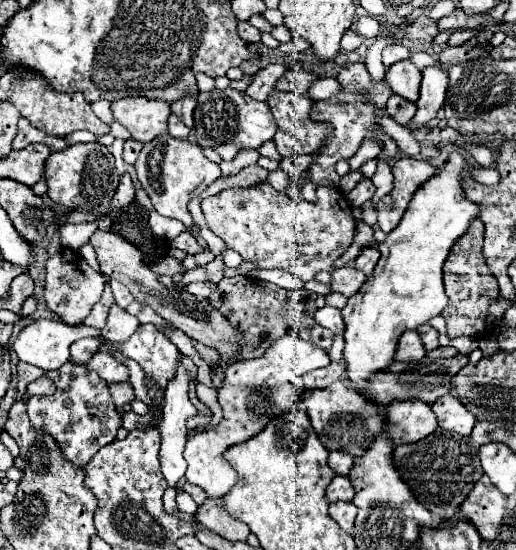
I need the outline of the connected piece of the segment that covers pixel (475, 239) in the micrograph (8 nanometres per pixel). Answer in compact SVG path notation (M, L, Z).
M472 219L472 227L458 239L456 247L448 253L448 259L444 261L444 291L448 295L448 305L440 313L446 319L448 325L448 337L476 337L488 333L488 305L496 301L498 297L498 281L488 271L488 265L482 257L482 241L484 241L484 225L480 219Z

